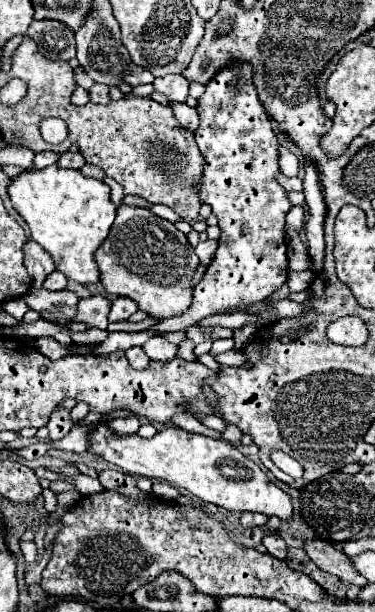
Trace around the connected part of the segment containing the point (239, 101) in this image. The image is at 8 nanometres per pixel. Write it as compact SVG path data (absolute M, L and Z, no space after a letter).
M236 63L232 67L222 69L216 77L206 85L206 93L198 99L198 115L200 127L196 131L196 143L204 157L202 179L196 185L198 197L202 203L212 207L212 213L218 217L218 227L222 231L218 239L218 249L214 253L212 263L208 265L204 277L194 287L194 301L186 313L180 317L170 317L160 321L148 331L142 333L110 333L104 343L94 353L110 353L116 349L130 349L134 345L144 345L154 331L180 331L199 323L204 317L228 311L232 307L244 307L250 303L258 303L268 299L278 287L286 283L288 275L288 245L284 237L284 217L290 211L292 203L286 197L286 191L276 183L274 175L278 173L278 137L270 127L270 119L258 99L256 87L252 83L252 67L248 63Z

